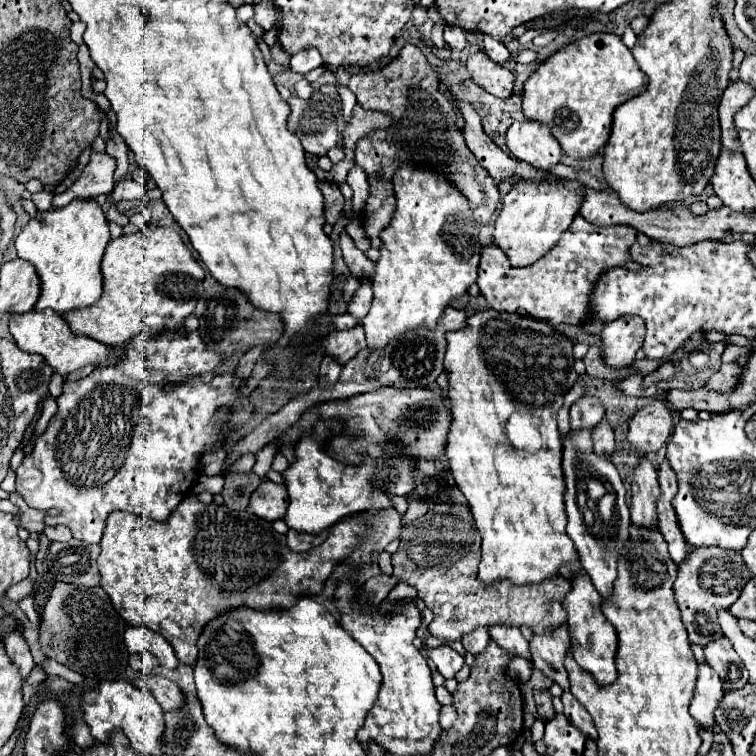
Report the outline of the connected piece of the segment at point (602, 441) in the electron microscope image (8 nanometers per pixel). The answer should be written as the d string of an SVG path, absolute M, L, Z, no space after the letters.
M600 422L592 430L592 444L594 444L594 454L608 458L614 452L614 430L608 426L608 422Z

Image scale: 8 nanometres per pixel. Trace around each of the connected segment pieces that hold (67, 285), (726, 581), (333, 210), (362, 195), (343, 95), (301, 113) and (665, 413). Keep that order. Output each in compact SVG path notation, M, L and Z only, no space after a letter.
M72 200L64 208L38 212L38 218L30 220L14 240L18 258L30 262L40 278L40 298L34 304L34 310L50 308L64 316L70 310L96 304L104 294L104 276L100 266L108 242L108 222L94 200Z
M692 550L690 556L680 564L678 578L674 582L674 594L682 612L682 622L688 630L690 644L706 646L708 642L722 636L718 624L718 612L728 610L740 596L744 584L752 578L742 562L740 554L726 550Z
M320 182L318 184L322 194L324 194L324 210L326 210L326 222L328 224L336 224L336 220L342 214L342 206L344 206L344 196L340 192L340 188L336 184L328 184L328 182Z
M352 166L348 172L348 184L353 191L353 210L356 214L360 214L364 210L364 204L368 200L369 182L364 174L364 170L360 166Z
M338 84L338 94L342 100L342 120L344 120L344 126L348 126L350 118L352 118L352 108L356 104L356 96L348 88L344 88L342 84Z
M296 94L288 100L292 112L288 118L288 130L298 136L308 154L324 156L338 144L338 124L326 100L298 98Z
M656 400L654 404L640 408L628 420L626 442L634 450L648 454L648 452L660 450L668 442L670 430L672 430L670 408L666 406L664 400Z

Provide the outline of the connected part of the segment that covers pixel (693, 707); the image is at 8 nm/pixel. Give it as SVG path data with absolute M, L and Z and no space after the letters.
M700 664L698 684L694 690L694 700L690 704L690 714L696 720L698 728L712 730L716 726L714 710L718 708L720 698L724 698L722 680L708 664Z

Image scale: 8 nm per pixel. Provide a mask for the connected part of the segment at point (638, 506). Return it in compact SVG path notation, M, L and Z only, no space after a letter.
M640 462L634 470L632 480L632 502L630 502L632 524L654 530L658 526L656 512L658 498L660 498L658 474L650 462Z

